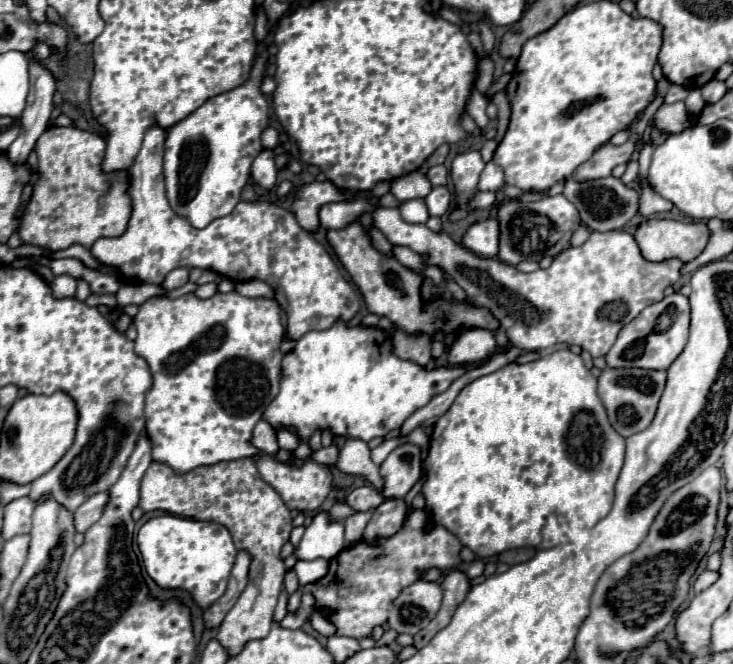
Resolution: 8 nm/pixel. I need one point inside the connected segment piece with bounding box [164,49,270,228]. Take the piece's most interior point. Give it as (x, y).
(207, 156)

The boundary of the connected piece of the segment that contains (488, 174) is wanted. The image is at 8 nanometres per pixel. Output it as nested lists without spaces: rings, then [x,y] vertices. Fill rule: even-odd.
[[[488,162],[480,174],[478,188],[482,192],[498,192],[502,186],[504,186],[504,170],[494,162]]]

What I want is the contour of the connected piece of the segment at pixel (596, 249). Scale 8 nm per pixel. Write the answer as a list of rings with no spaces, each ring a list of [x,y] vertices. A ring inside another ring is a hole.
[[[376,208],[372,220],[390,244],[412,248],[426,260],[426,266],[440,268],[472,302],[490,310],[504,326],[510,344],[522,350],[542,350],[566,342],[582,346],[594,358],[604,356],[616,342],[620,328],[646,306],[660,302],[664,290],[680,278],[680,260],[644,260],[632,234],[624,230],[592,232],[582,246],[560,252],[550,268],[524,274],[498,258],[482,258],[466,250],[446,232],[432,232],[424,224],[404,222],[398,208]]]

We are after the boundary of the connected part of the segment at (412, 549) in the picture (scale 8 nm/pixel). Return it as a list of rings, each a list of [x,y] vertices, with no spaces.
[[[412,510],[392,538],[376,538],[376,542],[358,540],[350,544],[330,560],[326,576],[300,586],[300,592],[312,592],[318,610],[330,610],[328,620],[336,626],[336,636],[370,638],[374,626],[382,626],[388,620],[388,606],[400,596],[404,586],[422,580],[422,574],[430,568],[452,570],[460,566],[460,540],[444,530],[444,526],[432,526],[428,530],[428,524],[426,510]]]

